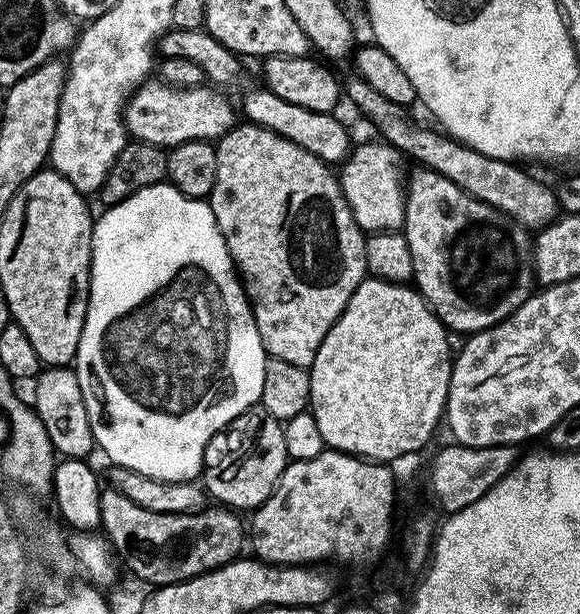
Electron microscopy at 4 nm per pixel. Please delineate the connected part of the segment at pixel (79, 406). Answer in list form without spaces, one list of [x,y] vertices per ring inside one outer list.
[[[44,366],[33,380],[35,400],[33,406],[41,417],[41,425],[45,425],[45,433],[49,433],[49,441],[55,446],[60,456],[68,459],[87,459],[90,451],[96,450],[93,429],[89,425],[89,413],[85,409],[85,397],[81,397],[81,381],[77,381],[74,366],[49,367]]]

